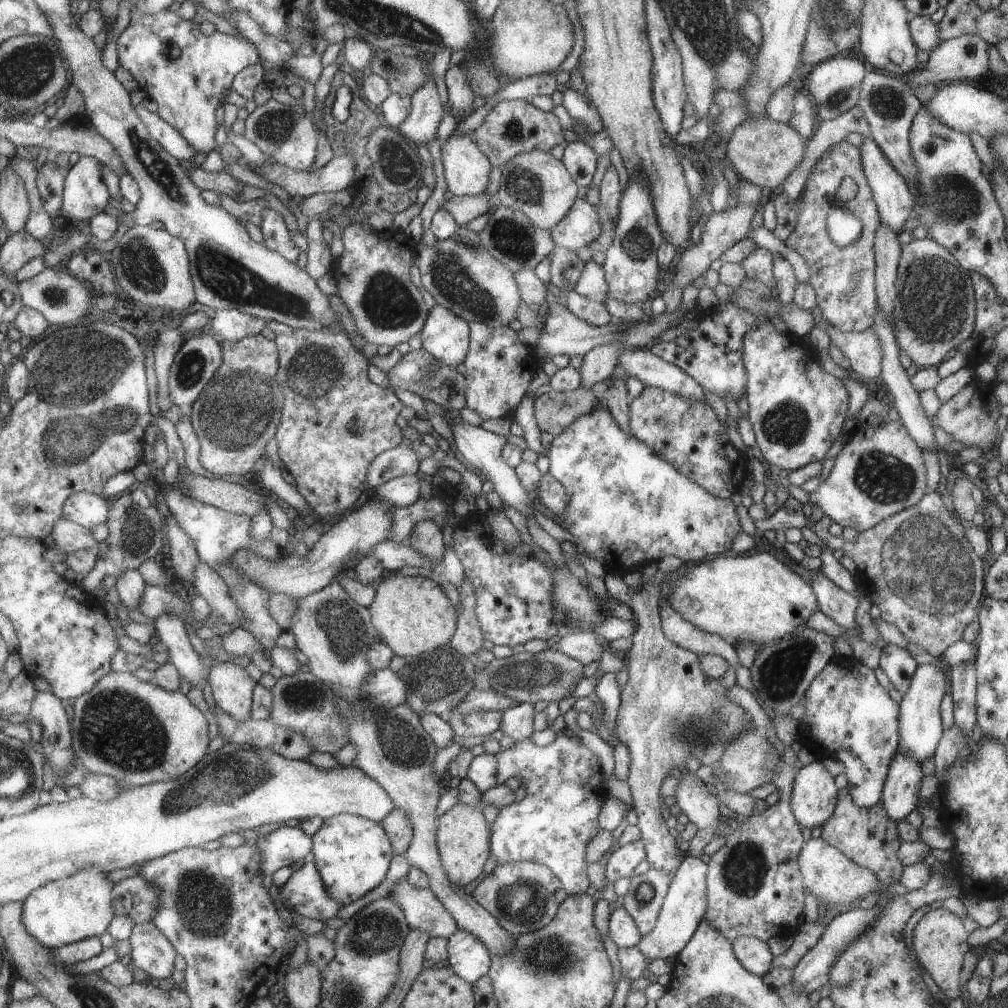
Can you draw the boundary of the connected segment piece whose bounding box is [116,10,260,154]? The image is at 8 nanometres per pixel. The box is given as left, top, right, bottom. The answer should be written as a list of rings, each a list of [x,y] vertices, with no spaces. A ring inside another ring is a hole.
[[[133,10],[130,17],[127,28],[119,34],[116,41],[118,66],[137,81],[138,89],[145,92],[147,98],[155,101],[159,118],[174,127],[197,154],[209,154],[213,148],[218,148],[214,140],[218,128],[215,109],[223,104],[223,96],[227,88],[231,88],[235,74],[245,66],[260,62],[257,50],[251,42],[243,40],[241,36],[229,36],[218,31],[205,36],[199,31],[198,24],[192,19],[182,20],[177,11],[161,10],[157,13],[143,14],[141,10]]]

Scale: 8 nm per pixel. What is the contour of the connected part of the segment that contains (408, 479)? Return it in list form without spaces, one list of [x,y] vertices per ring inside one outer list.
[[[405,475],[390,479],[375,488],[375,496],[379,496],[389,506],[405,507],[419,498],[421,492],[421,475]]]

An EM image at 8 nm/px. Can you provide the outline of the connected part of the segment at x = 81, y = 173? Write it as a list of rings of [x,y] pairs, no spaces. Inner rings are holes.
[[[79,156],[66,174],[60,207],[61,221],[88,222],[93,216],[103,213],[109,194],[101,178],[100,163],[95,158]]]

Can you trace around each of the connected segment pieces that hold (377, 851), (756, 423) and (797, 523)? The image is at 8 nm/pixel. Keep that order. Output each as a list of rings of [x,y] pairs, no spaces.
[[[342,813],[322,820],[321,827],[312,837],[313,864],[327,893],[341,905],[347,905],[370,892],[385,878],[392,858],[392,847],[383,828],[371,820]]]
[[[763,322],[751,328],[742,339],[743,367],[745,368],[745,398],[747,417],[753,428],[755,443],[761,456],[771,467],[788,471],[820,461],[840,434],[846,416],[849,394],[842,380],[827,374],[817,364],[817,352],[803,339],[797,339],[787,331],[777,332],[771,322]]]
[[[927,492],[914,506],[859,532],[853,542],[825,532],[821,518],[807,526],[801,510],[780,507],[770,517],[754,522],[758,535],[805,526],[832,552],[841,550],[851,559],[859,576],[858,585],[881,612],[878,617],[893,624],[906,642],[920,646],[932,657],[941,659],[942,653],[962,638],[964,628],[977,620],[975,609],[984,589],[983,558],[974,554],[963,535],[965,523],[945,508],[939,493]]]

